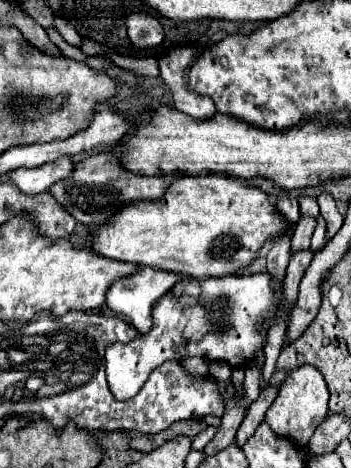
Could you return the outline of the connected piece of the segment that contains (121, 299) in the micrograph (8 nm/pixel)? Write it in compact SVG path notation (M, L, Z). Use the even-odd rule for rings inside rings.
M143 268L135 276L125 280L117 280L107 294L107 306L115 314L123 314L131 320L131 324L145 334L151 328L151 308L153 304L167 294L179 276L173 272L157 270L157 268Z

